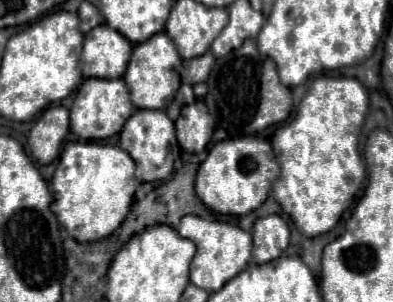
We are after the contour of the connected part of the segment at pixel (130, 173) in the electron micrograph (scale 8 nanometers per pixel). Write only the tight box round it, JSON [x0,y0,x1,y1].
[52,143,138,241]

